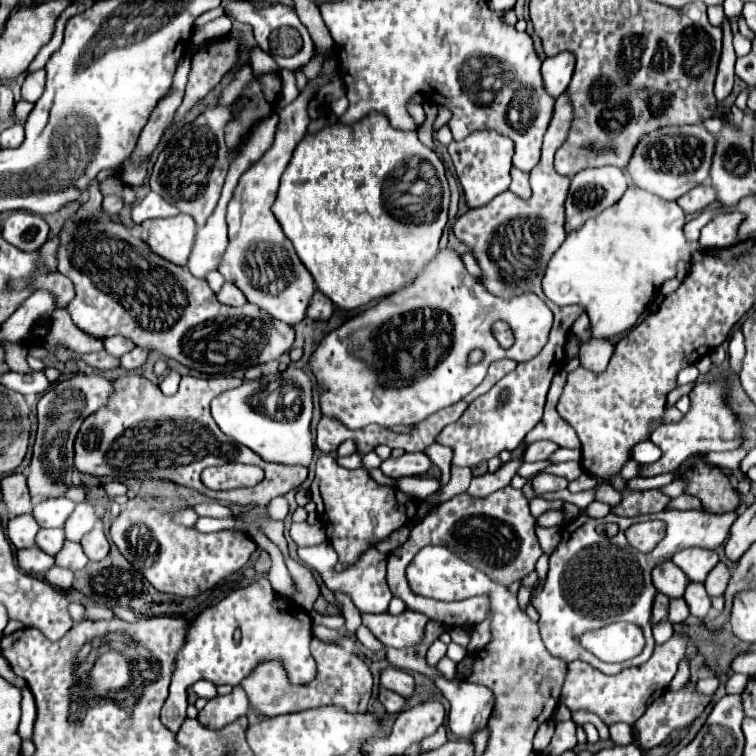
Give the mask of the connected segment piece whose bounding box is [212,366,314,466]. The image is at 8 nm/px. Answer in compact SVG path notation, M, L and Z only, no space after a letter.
M288 366L284 372L278 372L278 376L282 378L284 376L284 382L286 382L286 376L292 376L292 380L304 380L304 404L302 404L302 410L300 414L294 418L294 420L276 420L276 418L270 418L266 414L262 414L256 406L254 406L254 394L266 390L266 384L262 380L244 380L242 386L234 388L234 390L226 390L222 392L220 396L216 396L212 400L212 418L216 420L216 424L220 426L220 430L230 436L232 440L236 440L238 444L244 444L248 446L250 450L254 450L260 458L268 460L268 462L280 462L280 464L302 464L302 466L308 466L312 462L312 454L314 454L314 442L312 442L312 434L310 434L310 420L312 420L312 394L314 394L314 382L312 378L298 366Z

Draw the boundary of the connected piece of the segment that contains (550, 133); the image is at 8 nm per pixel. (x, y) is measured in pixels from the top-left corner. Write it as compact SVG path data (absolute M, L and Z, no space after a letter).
M562 94L556 100L552 122L544 134L542 158L536 164L536 168L530 172L532 196L528 202L502 202L502 194L500 194L490 204L468 210L454 222L452 230L456 238L470 246L474 258L484 270L486 276L486 280L482 280L484 286L532 286L532 292L536 292L542 300L546 298L540 288L540 280L544 276L548 260L566 238L564 200L570 186L570 178L560 176L554 170L552 160L558 146L566 140L570 120L572 120L572 106L566 94Z

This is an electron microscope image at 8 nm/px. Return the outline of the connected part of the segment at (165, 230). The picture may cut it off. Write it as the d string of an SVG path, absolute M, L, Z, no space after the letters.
M178 214L174 218L146 220L142 224L142 240L162 258L184 266L190 258L196 238L194 218Z

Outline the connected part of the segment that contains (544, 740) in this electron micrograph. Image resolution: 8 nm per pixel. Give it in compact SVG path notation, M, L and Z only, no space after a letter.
M550 720L550 722L546 722L546 724L542 724L542 726L538 728L538 732L536 732L536 736L534 736L534 750L540 754L540 752L550 744L552 736L554 736L554 722Z

